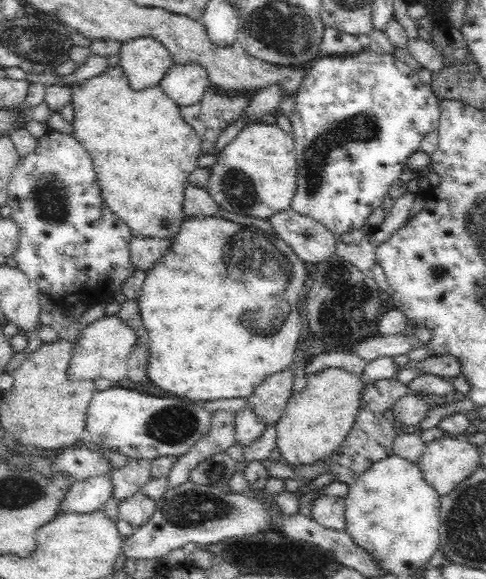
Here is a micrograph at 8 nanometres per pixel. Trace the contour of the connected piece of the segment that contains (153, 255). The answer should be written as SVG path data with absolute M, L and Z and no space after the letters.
M132 237L129 244L130 262L137 271L149 271L169 249L172 239Z

